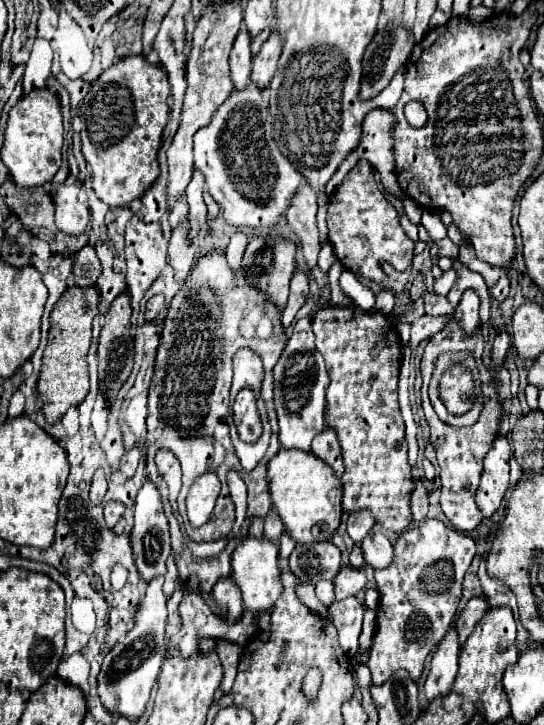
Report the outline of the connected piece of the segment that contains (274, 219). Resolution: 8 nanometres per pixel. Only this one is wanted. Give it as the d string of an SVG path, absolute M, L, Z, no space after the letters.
M252 82L232 92L212 122L196 132L194 168L204 174L208 192L224 210L224 220L240 230L274 228L304 182L304 176L278 150L268 102Z

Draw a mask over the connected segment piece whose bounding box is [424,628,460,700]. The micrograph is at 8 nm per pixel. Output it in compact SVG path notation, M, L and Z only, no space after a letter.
M452 628L438 644L438 650L434 652L432 658L432 668L428 674L428 680L424 684L428 700L434 700L436 696L444 696L452 690L456 672L458 672L458 634Z

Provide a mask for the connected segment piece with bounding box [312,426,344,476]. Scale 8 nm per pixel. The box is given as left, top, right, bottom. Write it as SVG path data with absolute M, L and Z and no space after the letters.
M326 426L320 436L316 436L312 440L312 454L316 454L320 460L324 460L326 464L330 464L338 476L342 476L344 466L342 466L342 452L340 452L340 444L336 438L336 432Z

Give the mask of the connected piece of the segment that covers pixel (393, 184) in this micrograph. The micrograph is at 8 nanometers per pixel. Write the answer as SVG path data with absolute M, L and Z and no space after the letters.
M372 110L372 112L366 114L364 126L362 126L362 142L360 142L360 146L356 150L352 150L352 154L348 154L348 158L340 164L340 168L336 170L336 174L326 184L326 192L328 194L334 192L334 188L344 180L344 176L352 170L352 166L356 166L356 162L360 158L366 158L374 166L374 170L380 174L380 184L382 184L384 192L392 194L398 200L404 200L406 198L406 194L398 186L398 180L396 180L396 174L394 174L394 154L392 154L392 126L394 126L394 122L396 122L394 114L390 114L386 110Z

